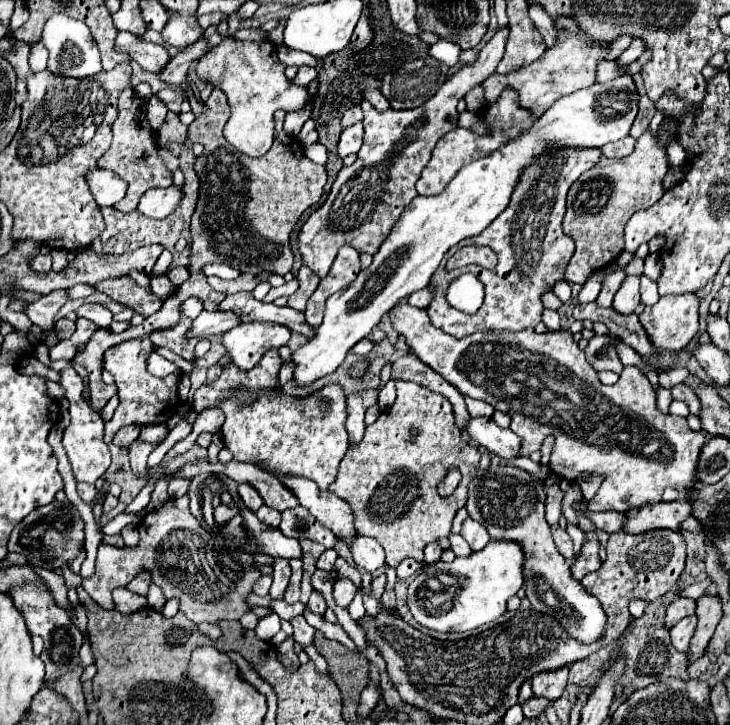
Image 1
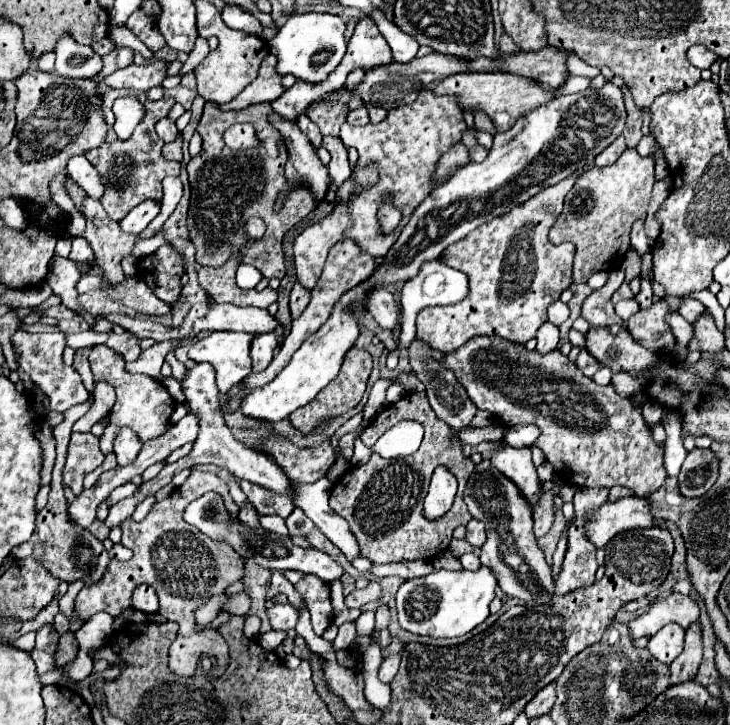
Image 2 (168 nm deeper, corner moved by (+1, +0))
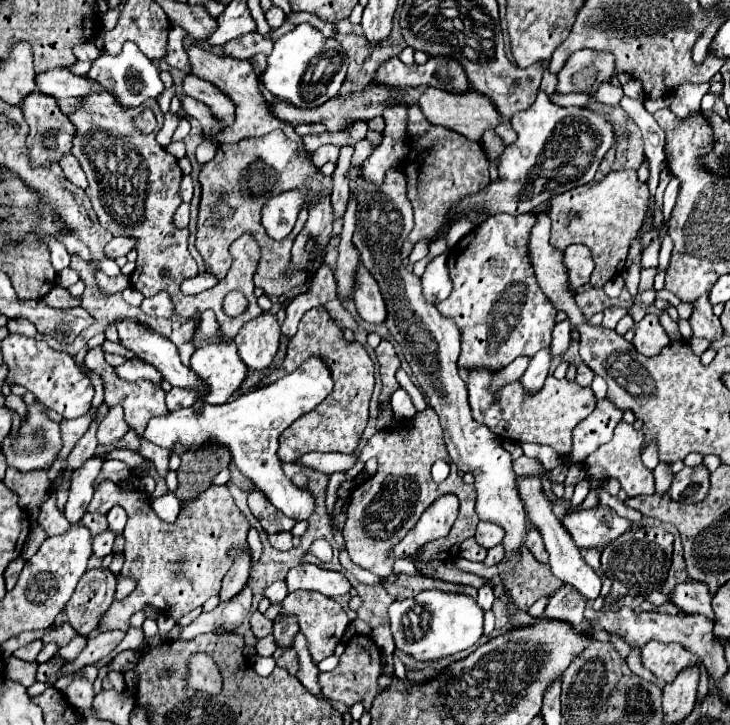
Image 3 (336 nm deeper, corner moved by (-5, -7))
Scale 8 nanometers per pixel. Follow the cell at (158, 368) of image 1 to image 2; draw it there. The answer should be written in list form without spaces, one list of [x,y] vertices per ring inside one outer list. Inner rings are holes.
[[[110,332],[106,346],[110,350],[114,350],[116,354],[120,354],[126,362],[130,362],[130,360],[136,360],[138,354],[140,354],[140,346],[136,342],[138,342],[138,338],[128,334],[128,332],[122,332],[122,334]]]

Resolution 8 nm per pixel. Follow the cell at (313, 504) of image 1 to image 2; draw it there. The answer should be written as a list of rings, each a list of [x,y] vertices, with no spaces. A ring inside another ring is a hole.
[[[196,364],[194,368],[190,368],[190,370],[186,372],[186,378],[180,382],[180,386],[182,386],[182,392],[184,392],[184,396],[186,396],[188,412],[190,412],[190,414],[196,414],[198,424],[200,424],[198,438],[194,440],[194,446],[192,446],[190,454],[184,456],[184,458],[180,458],[180,460],[174,462],[174,464],[166,464],[154,480],[150,480],[150,482],[146,482],[146,484],[140,486],[140,490],[136,492],[136,496],[124,498],[124,500],[116,502],[116,504],[110,508],[108,518],[104,520],[104,524],[106,524],[108,528],[114,528],[114,526],[118,526],[120,522],[124,522],[124,520],[134,512],[134,508],[136,508],[138,502],[142,502],[148,494],[156,494],[162,486],[166,486],[166,484],[172,480],[174,474],[182,472],[184,468],[192,468],[192,466],[196,466],[196,464],[216,464],[216,466],[220,466],[220,468],[230,470],[238,480],[248,480],[248,482],[266,486],[266,488],[270,488],[270,490],[274,490],[274,492],[280,492],[280,494],[288,494],[288,492],[290,492],[290,486],[288,486],[290,480],[284,476],[284,470],[282,470],[270,456],[260,454],[260,452],[254,452],[254,450],[250,450],[250,448],[246,448],[246,446],[242,446],[240,442],[234,440],[234,436],[232,436],[230,428],[226,426],[226,422],[224,422],[224,418],[222,418],[222,412],[220,412],[218,390],[216,390],[216,374],[214,374],[212,366],[208,366],[208,364]]]

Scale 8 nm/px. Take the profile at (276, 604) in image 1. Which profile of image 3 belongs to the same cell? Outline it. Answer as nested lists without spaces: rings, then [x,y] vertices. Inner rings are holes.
[[[244,587],[230,601],[222,601],[214,611],[202,613],[188,627],[184,627],[182,639],[188,641],[188,639],[194,639],[196,635],[210,633],[210,631],[216,631],[216,629],[234,631],[248,617],[250,605],[252,605],[252,591],[250,591],[250,587]]]

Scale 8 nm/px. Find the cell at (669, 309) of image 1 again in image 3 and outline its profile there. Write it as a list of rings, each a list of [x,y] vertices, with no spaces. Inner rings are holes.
[[[648,313],[638,325],[636,325],[636,335],[632,339],[634,347],[646,355],[646,357],[652,357],[652,355],[658,355],[668,343],[668,335],[664,331],[664,327],[660,325],[660,319],[656,313]]]

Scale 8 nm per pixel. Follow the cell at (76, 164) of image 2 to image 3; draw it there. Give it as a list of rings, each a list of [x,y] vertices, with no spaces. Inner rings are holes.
[[[74,155],[62,157],[60,167],[62,167],[64,175],[66,175],[70,181],[74,181],[76,187],[80,187],[80,189],[86,189],[86,187],[88,187],[86,175],[84,175],[84,171],[82,171],[82,167],[80,167],[80,163],[78,163],[78,159],[76,159]]]

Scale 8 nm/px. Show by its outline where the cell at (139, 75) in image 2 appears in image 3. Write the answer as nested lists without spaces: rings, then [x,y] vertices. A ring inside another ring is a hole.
[[[52,69],[46,73],[40,73],[36,77],[36,85],[40,93],[52,95],[56,99],[62,97],[86,97],[86,93],[94,93],[94,91],[106,91],[106,87],[90,77],[80,77],[70,73],[68,69]]]

